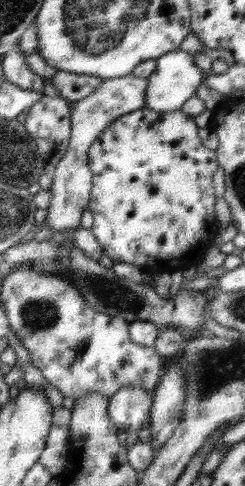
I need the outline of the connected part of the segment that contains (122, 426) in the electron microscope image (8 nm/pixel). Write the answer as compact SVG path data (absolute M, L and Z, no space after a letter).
M129 385L110 397L111 424L120 431L139 433L151 425L153 393Z

